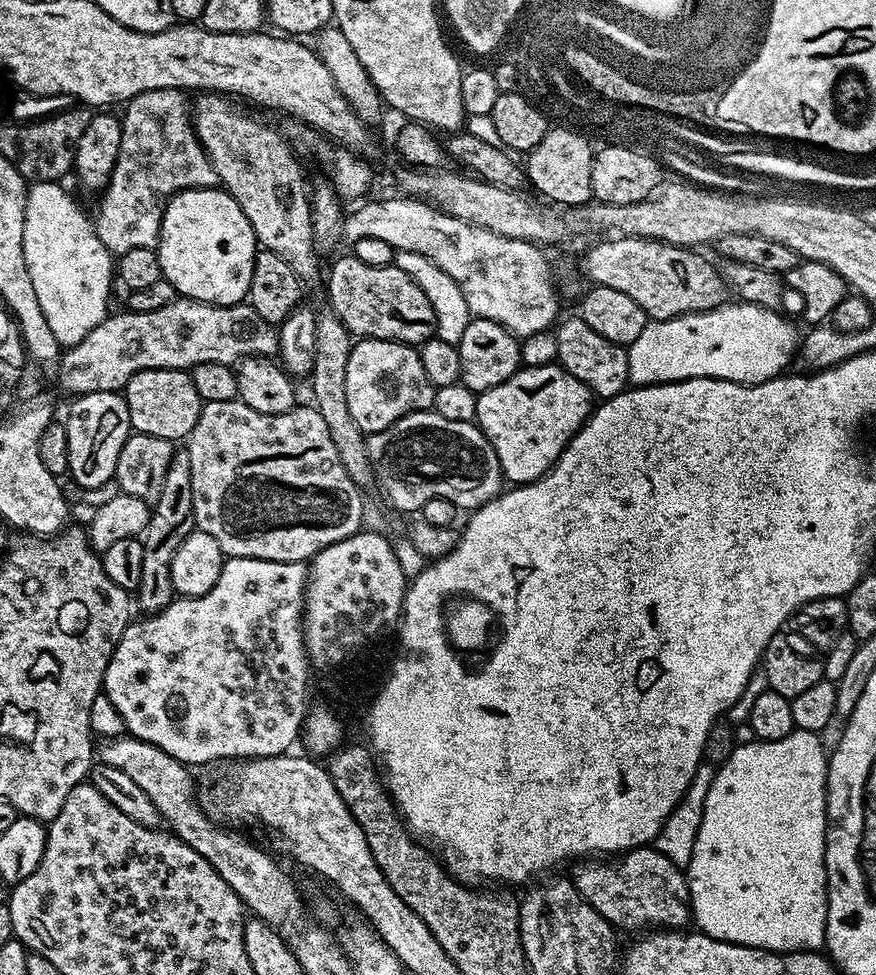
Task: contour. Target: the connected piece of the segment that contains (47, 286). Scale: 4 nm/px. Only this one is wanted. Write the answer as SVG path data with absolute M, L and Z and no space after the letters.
M38 180L29 187L26 198L26 216L22 226L22 254L26 258L26 270L30 270L30 282L34 282L34 294L38 297L38 306L42 308L42 314L46 316L46 326L54 330L54 338L60 345L71 346L82 342L82 338L86 338L86 334L90 334L90 330L94 330L94 326L98 326L98 322L102 322L104 317L109 315L108 295L112 292L112 284L114 285L114 257L106 250L106 246L102 246L102 238L98 238L93 217L89 213L87 216L80 209L79 202L63 188L64 186L63 183L55 180Z

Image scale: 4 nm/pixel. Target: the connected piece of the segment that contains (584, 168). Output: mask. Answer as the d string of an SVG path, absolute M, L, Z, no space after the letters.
M571 126L549 127L546 138L526 154L526 180L553 204L587 204L593 199L590 170L594 148L588 145L583 131Z

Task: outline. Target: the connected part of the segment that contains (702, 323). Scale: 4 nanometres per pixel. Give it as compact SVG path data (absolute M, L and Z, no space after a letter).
M725 302L708 312L689 312L673 320L654 320L638 334L634 343L627 345L628 378L633 385L674 384L677 380L693 380L709 376L715 380L729 380L735 384L761 384L781 375L796 352L796 328L783 320L779 311L757 304Z

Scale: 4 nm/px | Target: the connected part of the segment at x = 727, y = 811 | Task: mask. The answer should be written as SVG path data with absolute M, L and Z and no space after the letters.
M796 728L786 738L758 740L749 744L737 744L726 762L715 769L704 762L694 774L686 794L663 824L653 847L666 855L670 862L686 869L688 878L688 902L692 906L691 919L695 927L715 940L725 940L747 948L761 948L767 952L820 952L826 938L826 910L828 909L828 883L826 882L826 830L828 829L828 761L821 737L815 732Z

